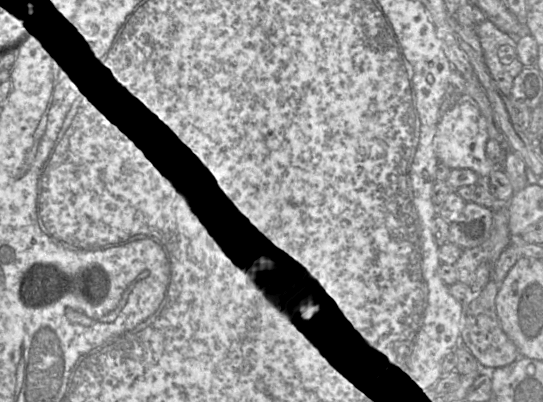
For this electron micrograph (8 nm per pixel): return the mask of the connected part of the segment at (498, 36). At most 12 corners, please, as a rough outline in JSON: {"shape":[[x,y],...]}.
{"shape":[[488,19],[475,25],[486,66],[509,98],[524,68],[517,37]]}

